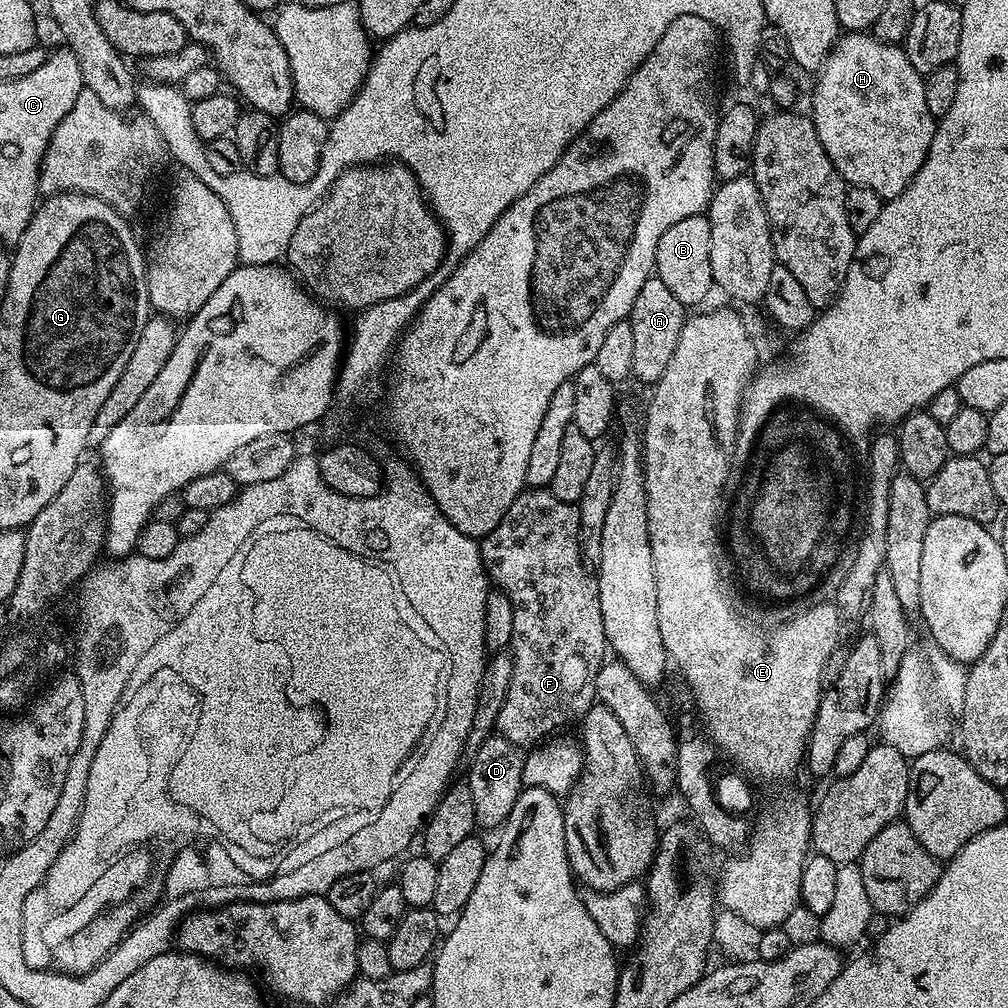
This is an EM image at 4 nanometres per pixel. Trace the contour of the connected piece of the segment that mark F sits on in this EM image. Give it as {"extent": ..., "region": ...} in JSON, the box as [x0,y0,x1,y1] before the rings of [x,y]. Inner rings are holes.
{"extent":[479,488,606,750],"region":[[[528,488],[521,492],[518,498],[514,498],[510,510],[506,510],[502,522],[498,522],[498,526],[494,526],[492,533],[479,541],[480,553],[484,559],[484,569],[488,572],[491,583],[510,598],[512,609],[514,610],[514,628],[510,645],[510,655],[514,662],[514,678],[510,678],[506,702],[496,719],[495,731],[499,735],[506,737],[510,743],[516,745],[521,750],[531,749],[545,738],[559,733],[563,729],[560,728],[563,724],[572,724],[575,720],[576,723],[583,721],[585,714],[592,709],[593,704],[597,703],[596,679],[598,678],[598,670],[606,662],[606,655],[604,656],[604,652],[606,653],[604,619],[602,618],[600,586],[597,577],[593,573],[592,576],[588,573],[589,565],[581,555],[580,526],[580,509],[576,504],[562,502],[562,498],[558,498],[550,490]]]}

